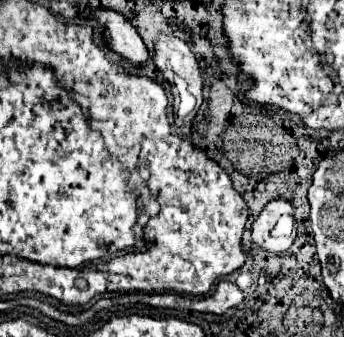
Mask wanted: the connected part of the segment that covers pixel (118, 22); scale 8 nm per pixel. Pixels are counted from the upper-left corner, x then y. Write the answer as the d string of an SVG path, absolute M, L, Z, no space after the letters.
M96 9L94 15L98 23L104 27L110 49L114 53L132 61L134 65L140 65L148 59L148 49L142 37L138 35L134 25L124 15L120 15L118 11L110 11L110 9Z

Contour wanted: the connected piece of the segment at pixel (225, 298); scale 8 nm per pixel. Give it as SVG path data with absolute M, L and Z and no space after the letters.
M220 281L216 285L216 291L204 299L204 305L206 305L204 309L206 309L206 313L222 315L228 309L240 305L242 299L244 299L244 293L240 291L238 285L230 283L230 281Z

